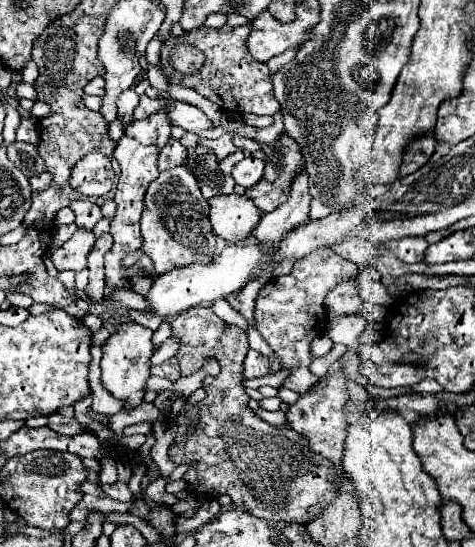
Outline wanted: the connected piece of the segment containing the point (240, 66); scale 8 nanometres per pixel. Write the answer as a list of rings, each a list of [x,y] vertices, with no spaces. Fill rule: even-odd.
[[[250,24],[238,26],[238,28],[222,26],[222,28],[216,28],[216,30],[200,26],[196,30],[184,32],[178,38],[170,34],[168,40],[162,42],[160,66],[168,74],[170,84],[184,86],[184,88],[194,88],[198,94],[202,94],[210,102],[218,104],[224,114],[230,114],[230,116],[242,116],[242,114],[264,116],[264,114],[270,114],[272,116],[280,110],[280,104],[274,98],[272,78],[270,78],[268,66],[250,58],[248,50],[246,50],[246,36],[248,34],[250,34]],[[180,42],[194,44],[196,48],[200,48],[204,52],[206,62],[204,62],[204,68],[202,68],[200,74],[196,74],[196,76],[176,76],[174,68],[168,64],[168,56],[174,50],[174,44],[180,44]]]

